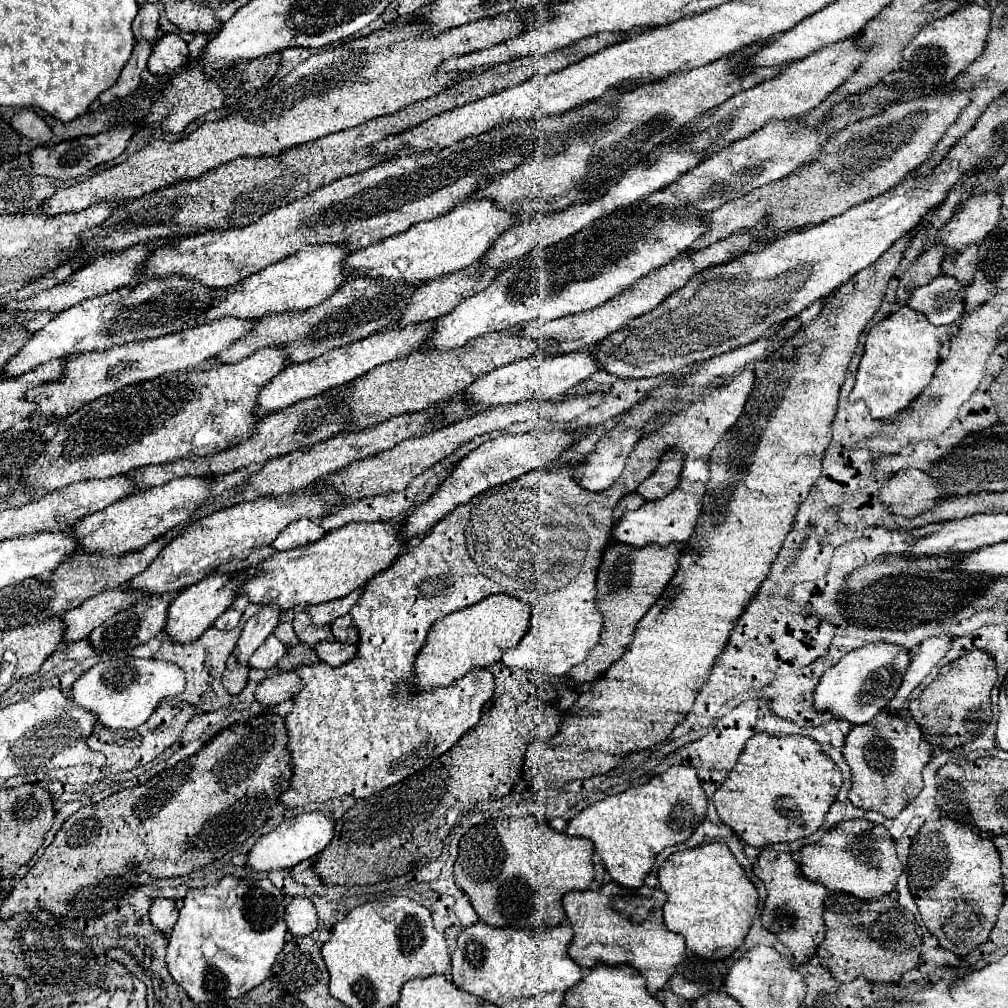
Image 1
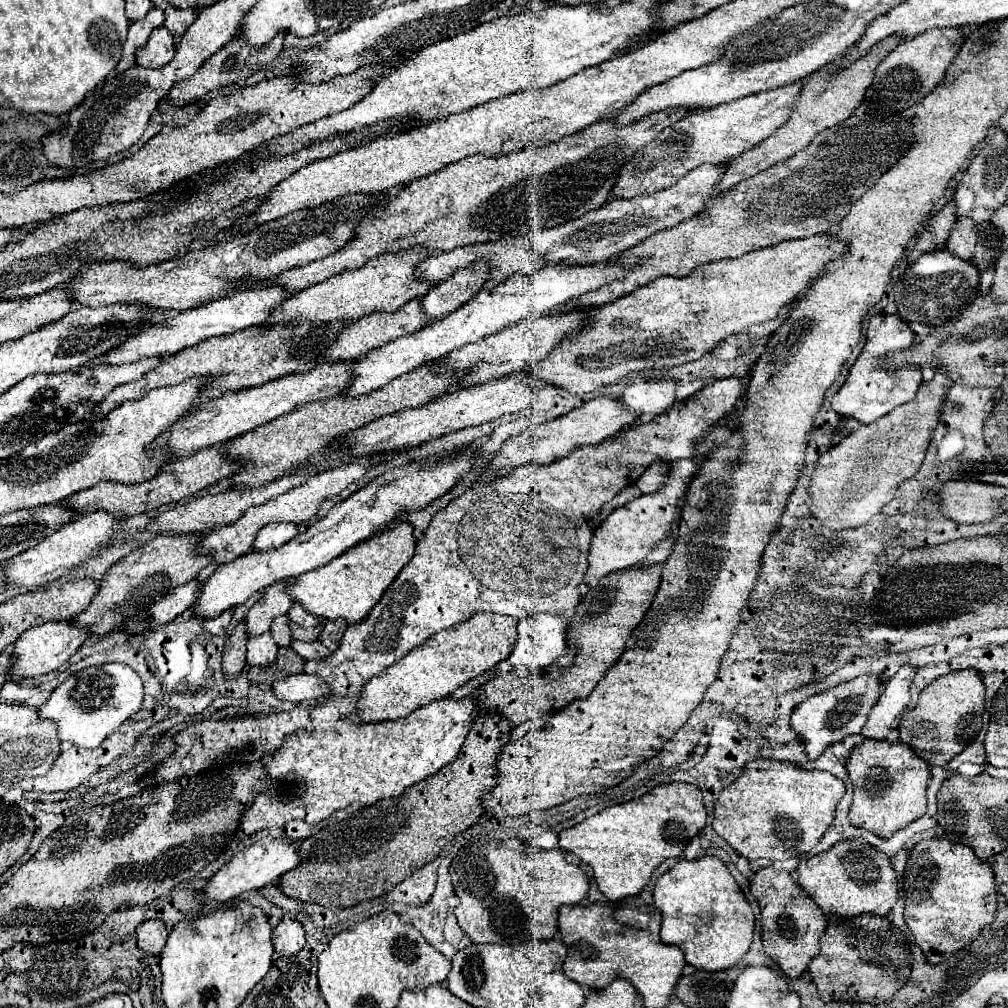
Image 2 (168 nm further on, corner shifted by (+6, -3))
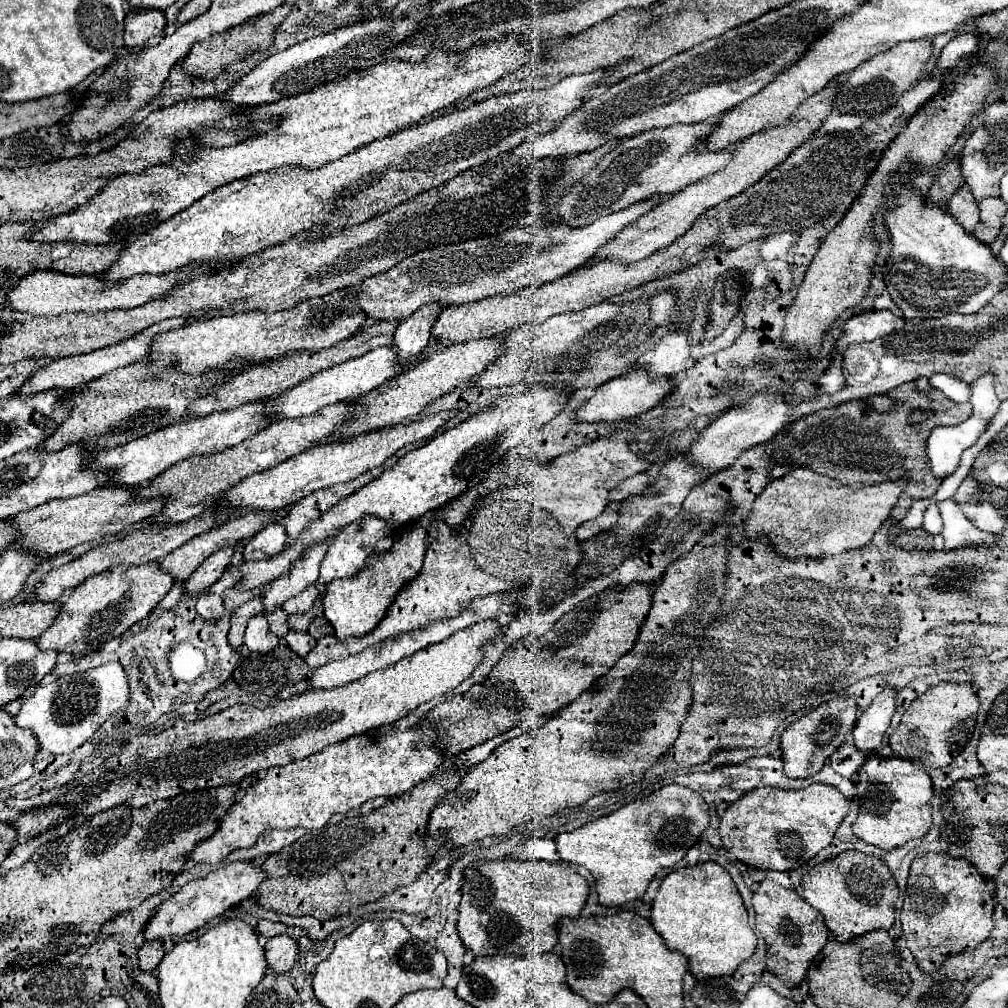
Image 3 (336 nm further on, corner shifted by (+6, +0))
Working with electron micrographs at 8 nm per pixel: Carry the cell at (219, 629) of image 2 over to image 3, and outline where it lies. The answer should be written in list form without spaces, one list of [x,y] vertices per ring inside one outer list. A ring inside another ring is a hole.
[[[201,594],[199,600],[197,600],[197,612],[203,616],[203,618],[221,618],[225,614],[225,608],[223,608],[223,598],[217,596],[217,594]]]

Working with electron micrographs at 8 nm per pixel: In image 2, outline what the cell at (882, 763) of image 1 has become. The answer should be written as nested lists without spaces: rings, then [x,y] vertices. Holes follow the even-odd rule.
[[[863,739],[861,745],[853,747],[847,759],[847,771],[853,783],[853,805],[849,819],[855,827],[869,829],[871,833],[889,839],[897,829],[903,829],[913,819],[921,817],[927,809],[925,789],[929,765],[913,755],[913,749],[905,743],[891,743],[887,739]]]

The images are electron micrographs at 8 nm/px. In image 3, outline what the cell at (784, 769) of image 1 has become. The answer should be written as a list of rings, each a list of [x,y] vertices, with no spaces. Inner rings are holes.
[[[811,784],[803,790],[779,790],[779,788],[759,788],[753,792],[747,792],[737,804],[731,804],[725,810],[725,816],[719,826],[719,834],[723,838],[723,846],[735,854],[735,858],[747,866],[759,868],[759,870],[797,870],[805,866],[811,858],[817,856],[819,850],[829,846],[833,842],[833,836],[843,822],[843,818],[849,814],[849,802],[845,796],[827,784]]]

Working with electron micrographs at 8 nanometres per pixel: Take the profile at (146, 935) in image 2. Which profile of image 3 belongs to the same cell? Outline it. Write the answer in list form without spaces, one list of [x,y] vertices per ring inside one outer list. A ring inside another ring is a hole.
[[[153,940],[149,944],[143,944],[139,950],[139,968],[143,972],[153,972],[157,968],[157,964],[163,960],[165,950],[163,950],[163,942],[161,940]]]

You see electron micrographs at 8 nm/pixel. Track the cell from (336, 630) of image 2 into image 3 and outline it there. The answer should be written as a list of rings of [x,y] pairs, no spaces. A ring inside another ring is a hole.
[[[319,616],[319,618],[315,618],[315,620],[309,624],[309,634],[311,634],[315,640],[319,640],[321,636],[333,634],[333,628],[331,628],[331,624],[329,624],[329,620],[327,620],[325,616]]]

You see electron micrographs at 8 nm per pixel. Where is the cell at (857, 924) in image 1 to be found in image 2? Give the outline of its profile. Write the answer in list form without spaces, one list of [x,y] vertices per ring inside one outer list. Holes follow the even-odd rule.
[[[863,913],[857,917],[831,917],[825,935],[819,941],[821,951],[811,959],[809,971],[823,1001],[847,1003],[889,1003],[905,985],[911,965],[911,945],[907,935],[887,917]]]

